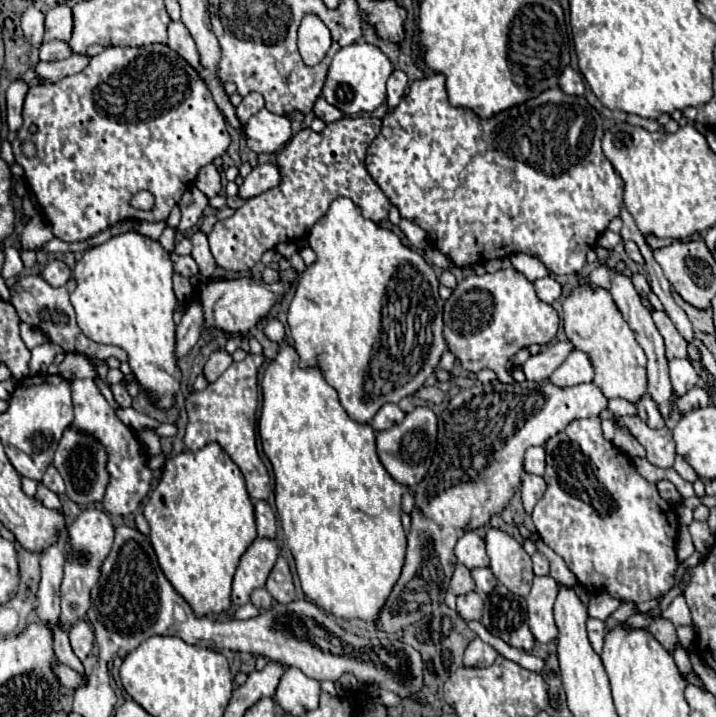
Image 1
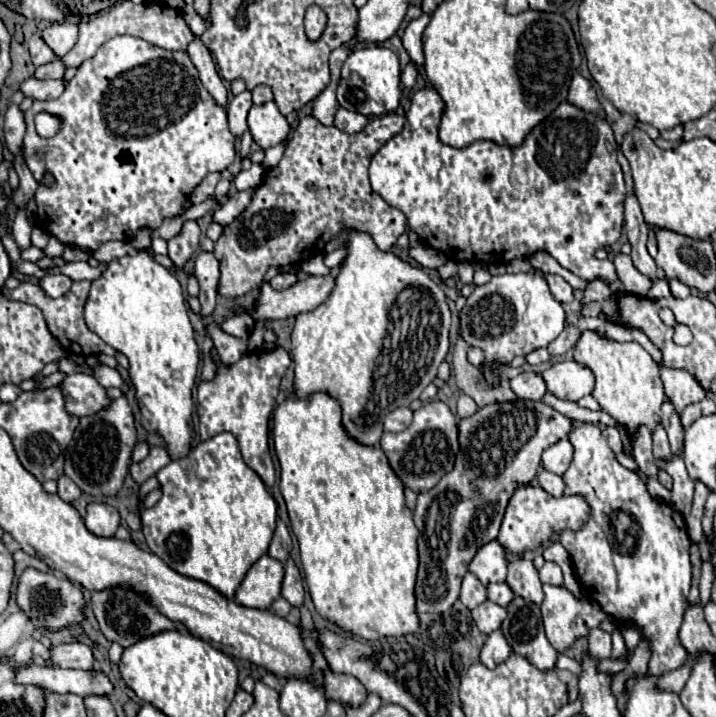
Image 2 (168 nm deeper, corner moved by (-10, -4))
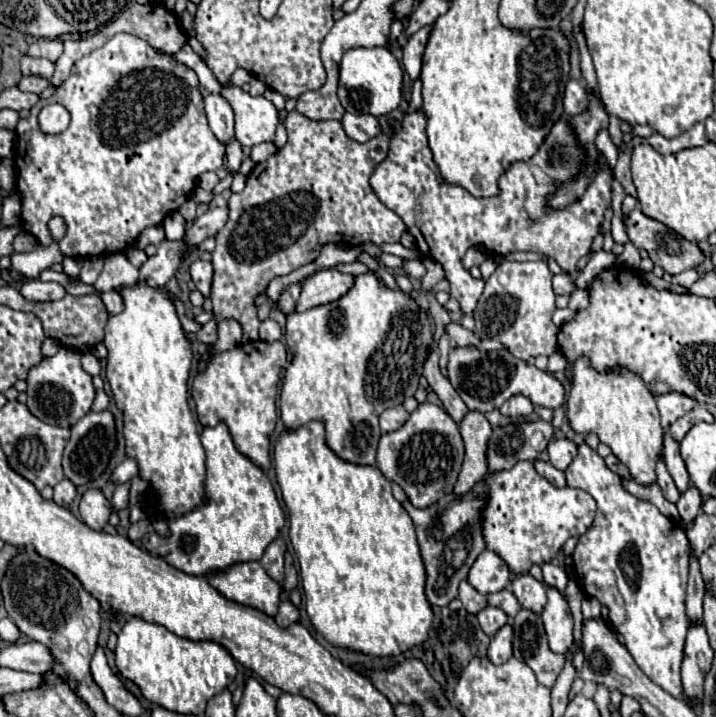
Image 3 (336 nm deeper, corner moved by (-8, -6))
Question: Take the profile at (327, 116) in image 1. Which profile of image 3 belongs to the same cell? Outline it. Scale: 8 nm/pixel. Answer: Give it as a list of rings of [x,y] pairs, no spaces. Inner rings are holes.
[[[344,114],[342,126],[344,132],[356,142],[368,142],[382,130],[378,120],[370,114]]]

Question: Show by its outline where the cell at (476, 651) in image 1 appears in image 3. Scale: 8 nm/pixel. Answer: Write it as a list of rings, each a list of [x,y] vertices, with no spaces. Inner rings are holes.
[[[506,624],[504,628],[500,628],[488,646],[488,660],[492,664],[504,664],[508,658],[512,658],[512,628],[510,624]]]

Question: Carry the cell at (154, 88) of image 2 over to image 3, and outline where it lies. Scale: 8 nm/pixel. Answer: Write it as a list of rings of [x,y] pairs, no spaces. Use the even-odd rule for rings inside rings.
[[[116,34],[114,38],[110,38],[102,48],[90,52],[88,56],[80,58],[72,72],[70,72],[70,78],[58,88],[56,92],[56,102],[62,104],[72,120],[70,120],[70,126],[66,132],[62,134],[56,134],[56,136],[48,136],[48,134],[42,134],[38,130],[38,122],[36,122],[36,116],[40,112],[42,106],[46,104],[52,104],[54,102],[54,96],[48,98],[48,100],[40,100],[34,108],[30,108],[30,116],[28,118],[20,118],[18,126],[16,126],[16,132],[18,132],[18,162],[16,162],[16,168],[18,168],[18,192],[22,196],[22,226],[26,232],[30,232],[32,236],[36,236],[36,240],[46,246],[46,244],[52,244],[54,238],[48,230],[48,222],[54,218],[54,216],[60,216],[64,222],[66,222],[66,236],[58,242],[60,250],[64,256],[78,256],[78,258],[86,258],[86,256],[108,256],[108,254],[114,254],[114,252],[124,252],[126,248],[130,248],[138,234],[148,228],[148,226],[160,226],[162,220],[178,210],[186,198],[190,198],[192,190],[196,188],[196,180],[200,174],[208,172],[208,170],[218,170],[222,168],[224,160],[226,160],[226,148],[224,144],[214,136],[214,132],[210,132],[210,126],[208,126],[208,120],[206,120],[206,114],[204,114],[204,100],[202,100],[202,94],[200,94],[200,88],[198,88],[198,76],[194,70],[186,68],[184,64],[178,64],[170,54],[160,54],[156,48],[152,48],[150,44],[146,44],[144,40],[140,40],[138,36],[132,36],[132,34]]]

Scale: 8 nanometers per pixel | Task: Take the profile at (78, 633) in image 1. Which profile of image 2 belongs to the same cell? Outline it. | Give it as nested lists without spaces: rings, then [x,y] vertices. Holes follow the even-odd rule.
[[[72,642],[72,644],[58,644],[50,646],[50,662],[60,668],[82,668],[90,670],[94,664],[92,650],[84,642]]]

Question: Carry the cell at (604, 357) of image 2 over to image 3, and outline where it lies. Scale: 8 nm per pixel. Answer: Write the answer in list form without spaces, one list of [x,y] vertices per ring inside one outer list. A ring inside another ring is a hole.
[[[580,356],[572,364],[572,388],[568,396],[566,416],[574,432],[596,432],[600,436],[600,442],[612,448],[612,454],[630,470],[636,482],[650,484],[656,480],[654,466],[662,454],[664,430],[660,426],[656,398],[638,374],[632,374],[622,366],[598,372],[592,368],[588,356]]]

